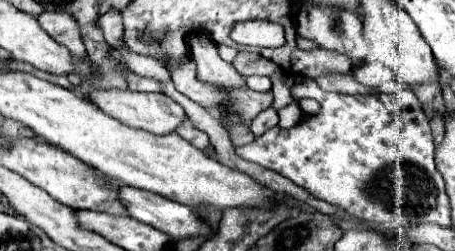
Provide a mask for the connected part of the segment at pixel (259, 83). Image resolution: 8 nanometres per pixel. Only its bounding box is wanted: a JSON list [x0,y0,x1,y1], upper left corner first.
[247,76,271,92]

